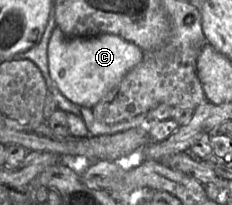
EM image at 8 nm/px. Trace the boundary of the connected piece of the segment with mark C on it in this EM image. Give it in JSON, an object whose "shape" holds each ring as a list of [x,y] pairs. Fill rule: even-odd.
{"shape":[[[56,26],[52,31],[48,44],[48,68],[51,78],[68,100],[79,106],[93,107],[121,82],[128,71],[142,61],[143,55],[144,51],[139,46],[118,35],[103,33],[91,36],[70,37]]]}

